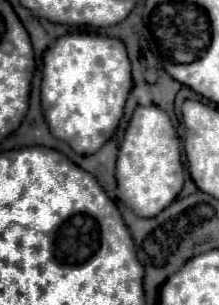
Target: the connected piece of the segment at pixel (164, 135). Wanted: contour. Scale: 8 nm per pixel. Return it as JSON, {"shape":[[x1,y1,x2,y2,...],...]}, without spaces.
{"shape":[[156,105,136,107,116,161,118,199,140,217,156,217,184,187,180,139,166,111]]}

